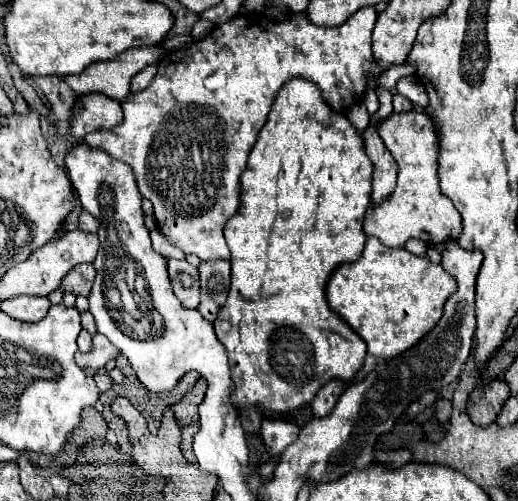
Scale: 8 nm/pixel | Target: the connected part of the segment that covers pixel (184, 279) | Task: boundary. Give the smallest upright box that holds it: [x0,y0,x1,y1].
[167,260,199,308]

